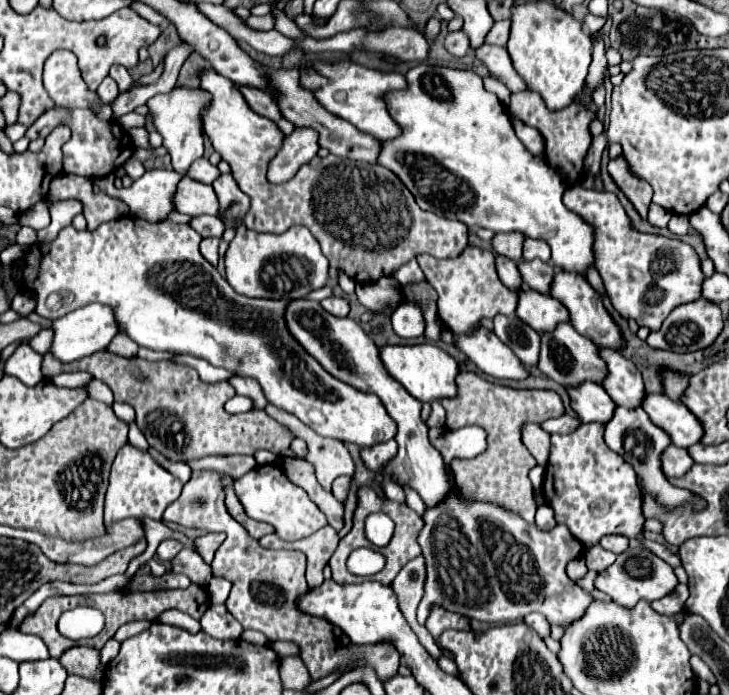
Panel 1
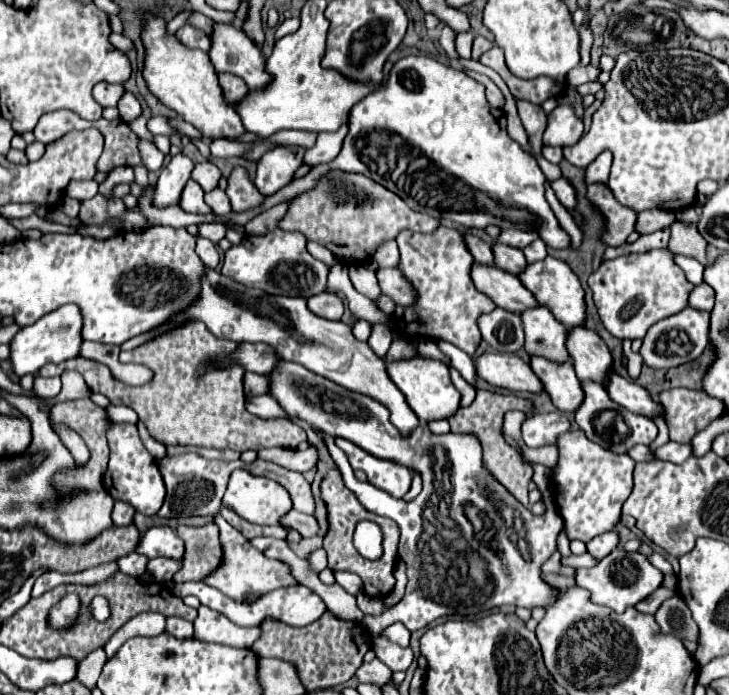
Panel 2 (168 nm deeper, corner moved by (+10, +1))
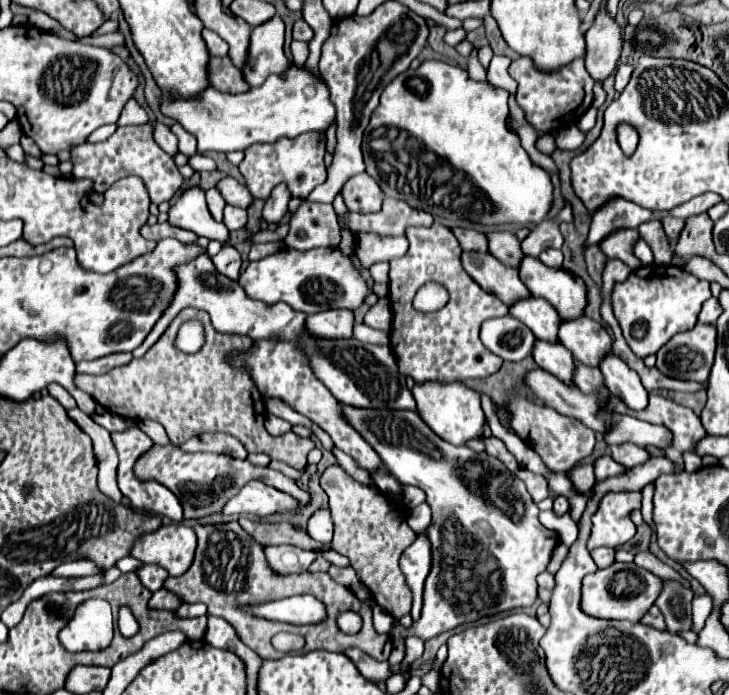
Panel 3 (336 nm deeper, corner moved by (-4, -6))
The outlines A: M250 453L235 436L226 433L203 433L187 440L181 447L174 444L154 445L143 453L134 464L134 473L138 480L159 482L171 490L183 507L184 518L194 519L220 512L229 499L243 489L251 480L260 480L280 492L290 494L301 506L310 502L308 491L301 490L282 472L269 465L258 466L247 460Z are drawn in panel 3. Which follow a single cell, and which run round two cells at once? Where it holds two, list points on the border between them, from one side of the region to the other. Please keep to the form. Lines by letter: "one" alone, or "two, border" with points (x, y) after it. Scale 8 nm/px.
A: two, border (180, 449), (190, 452), (222, 452), (233, 457), (245, 459)

